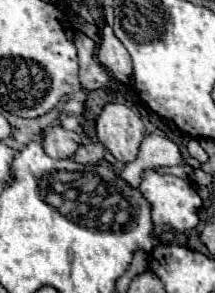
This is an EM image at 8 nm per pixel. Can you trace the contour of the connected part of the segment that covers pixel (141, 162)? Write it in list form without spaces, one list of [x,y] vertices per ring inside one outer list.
[[[150,134],[142,140],[138,158],[134,162],[126,164],[126,168],[120,172],[120,176],[130,186],[138,188],[138,184],[142,180],[142,172],[158,170],[162,166],[178,166],[178,164],[182,164],[178,146],[164,136]]]

